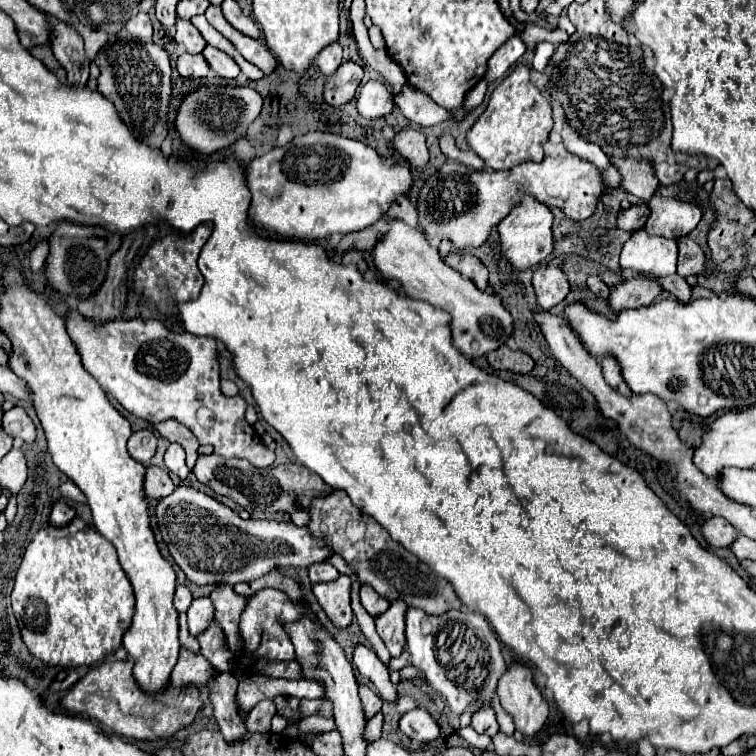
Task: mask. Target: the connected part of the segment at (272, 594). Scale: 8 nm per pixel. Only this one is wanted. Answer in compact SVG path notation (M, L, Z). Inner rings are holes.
M260 590L256 592L252 598L248 598L248 606L242 612L242 620L240 620L240 634L242 634L242 652L234 658L240 666L246 666L248 670L252 670L254 662L266 658L266 660L294 660L294 648L292 642L288 640L288 634L282 628L282 622L292 622L298 620L302 616L304 610L300 610L302 604L294 604L290 602L290 598L280 592L280 590Z

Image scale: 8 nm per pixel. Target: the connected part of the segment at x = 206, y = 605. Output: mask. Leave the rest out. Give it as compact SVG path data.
M194 598L188 608L188 626L190 634L198 636L208 628L208 624L214 620L214 604L210 598Z

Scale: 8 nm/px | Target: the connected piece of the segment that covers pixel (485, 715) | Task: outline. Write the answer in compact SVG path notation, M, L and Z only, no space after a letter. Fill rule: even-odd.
M482 708L482 710L478 710L478 712L472 716L472 728L474 728L478 734L488 734L490 738L494 738L496 732L498 732L498 722L496 722L494 710L492 710L492 708Z

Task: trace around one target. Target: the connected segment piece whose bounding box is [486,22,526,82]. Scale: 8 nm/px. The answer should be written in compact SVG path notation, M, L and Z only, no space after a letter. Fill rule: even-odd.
M516 22L514 24L514 34L488 60L488 70L486 70L486 80L488 82L494 82L496 78L504 76L504 72L518 60L518 56L522 56L526 52L526 44L520 38L522 30L524 30L524 22Z

